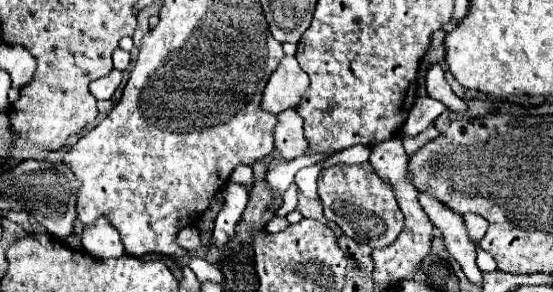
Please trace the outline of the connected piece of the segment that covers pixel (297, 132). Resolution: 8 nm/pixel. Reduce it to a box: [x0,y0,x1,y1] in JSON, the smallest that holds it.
[273,109,307,161]

